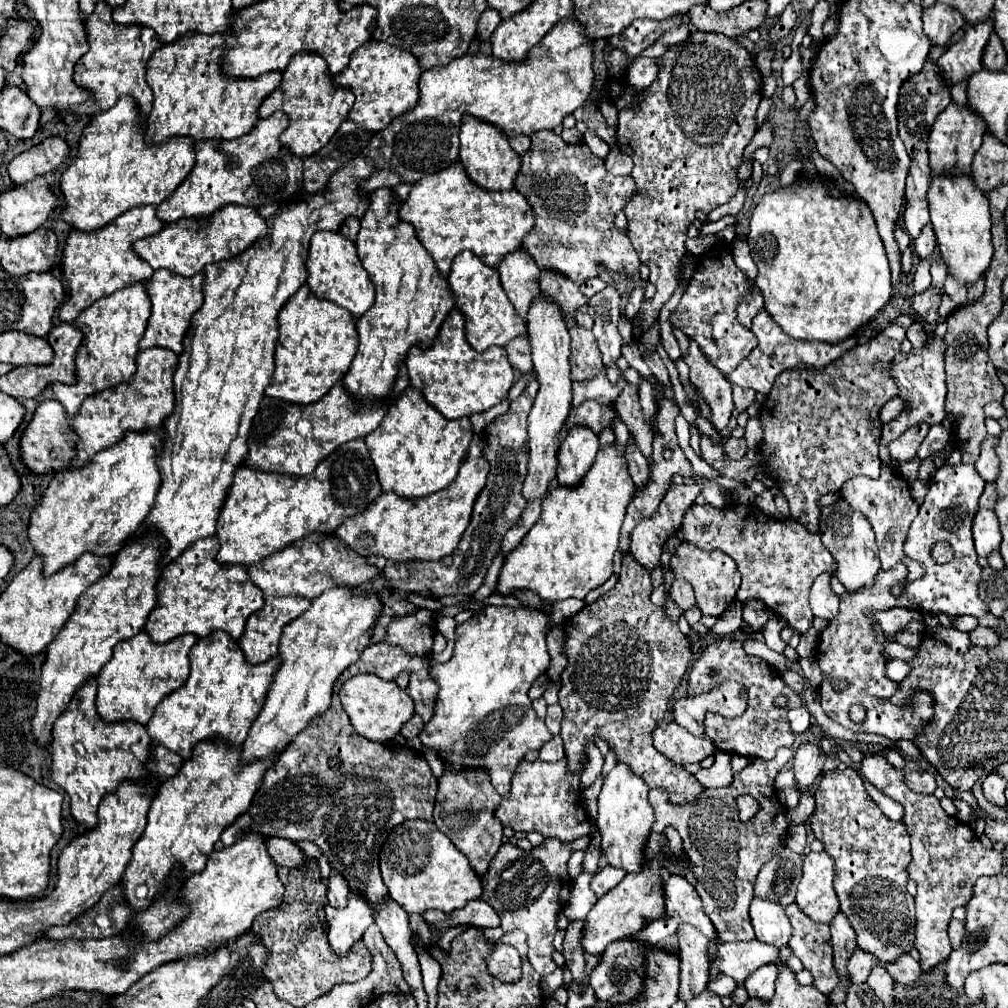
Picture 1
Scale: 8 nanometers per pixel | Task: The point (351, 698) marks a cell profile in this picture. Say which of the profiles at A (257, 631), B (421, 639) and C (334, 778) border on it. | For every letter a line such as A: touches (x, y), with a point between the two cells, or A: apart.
A: apart
B: apart
C: touches (345, 711)

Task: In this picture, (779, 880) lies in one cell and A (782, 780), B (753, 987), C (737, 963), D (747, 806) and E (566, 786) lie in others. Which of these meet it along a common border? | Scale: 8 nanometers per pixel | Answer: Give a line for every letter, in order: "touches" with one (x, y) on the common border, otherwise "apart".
A: apart
B: apart
C: apart
D: apart
E: apart

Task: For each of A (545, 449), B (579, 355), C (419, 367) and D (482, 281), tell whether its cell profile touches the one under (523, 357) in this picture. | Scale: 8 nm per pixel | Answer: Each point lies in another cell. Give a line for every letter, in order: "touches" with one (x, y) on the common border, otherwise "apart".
A: touches (530, 352)
B: apart
C: touches (509, 361)
D: touches (514, 338)

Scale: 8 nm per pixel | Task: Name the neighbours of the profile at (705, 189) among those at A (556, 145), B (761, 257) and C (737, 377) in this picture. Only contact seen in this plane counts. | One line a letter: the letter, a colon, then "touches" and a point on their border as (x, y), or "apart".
A: touches (630, 194)
B: apart
C: apart

